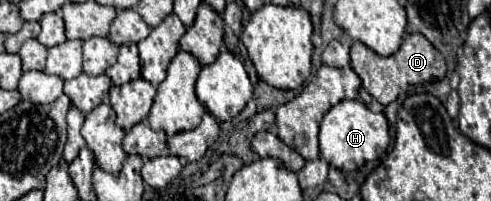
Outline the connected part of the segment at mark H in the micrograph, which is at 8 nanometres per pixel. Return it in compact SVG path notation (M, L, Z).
M340 101L334 105L320 123L320 155L328 161L328 165L340 171L356 171L362 165L376 161L388 147L388 121L384 113L372 113L362 101Z

